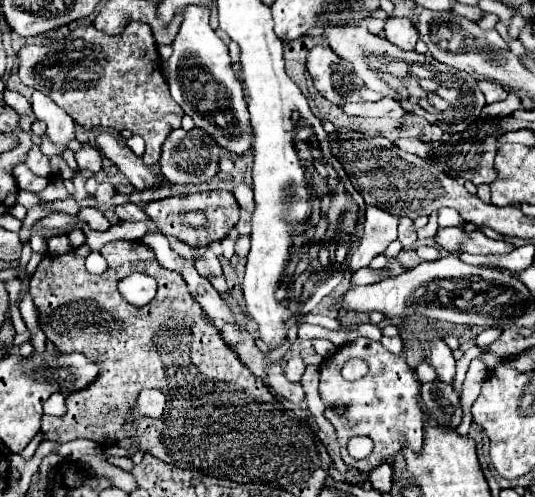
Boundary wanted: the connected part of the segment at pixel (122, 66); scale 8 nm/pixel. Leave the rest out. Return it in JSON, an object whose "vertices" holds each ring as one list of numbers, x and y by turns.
{"vertices":[[129,23,119,35,105,35,93,25,79,25,67,37,57,39,45,45,27,45,17,53,19,59,19,77,31,87,39,89,51,97,59,107,63,107,83,129,109,127,115,131,129,129,135,135,145,139,143,161,157,165,161,157,161,145,167,139,169,131,181,127,183,109,173,101,167,81,161,69,161,57,157,53,157,43,151,35,151,29,145,23]]}

